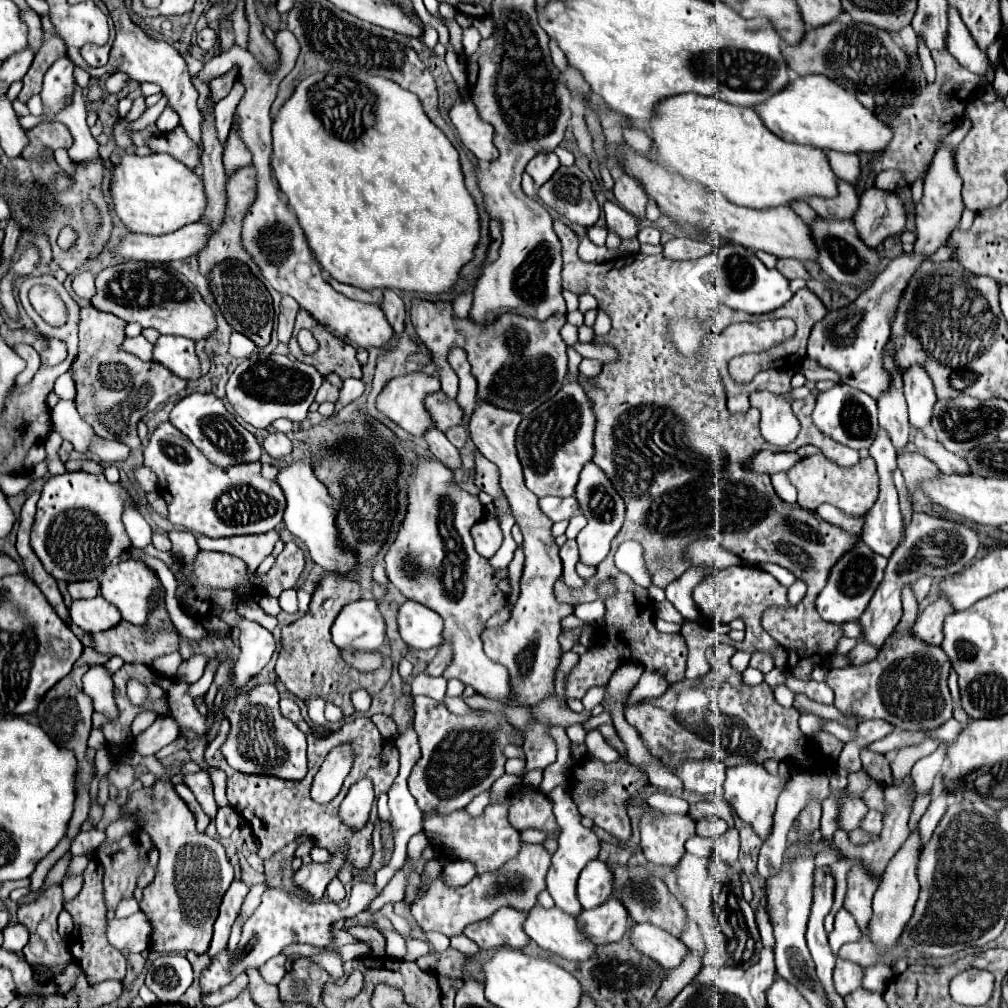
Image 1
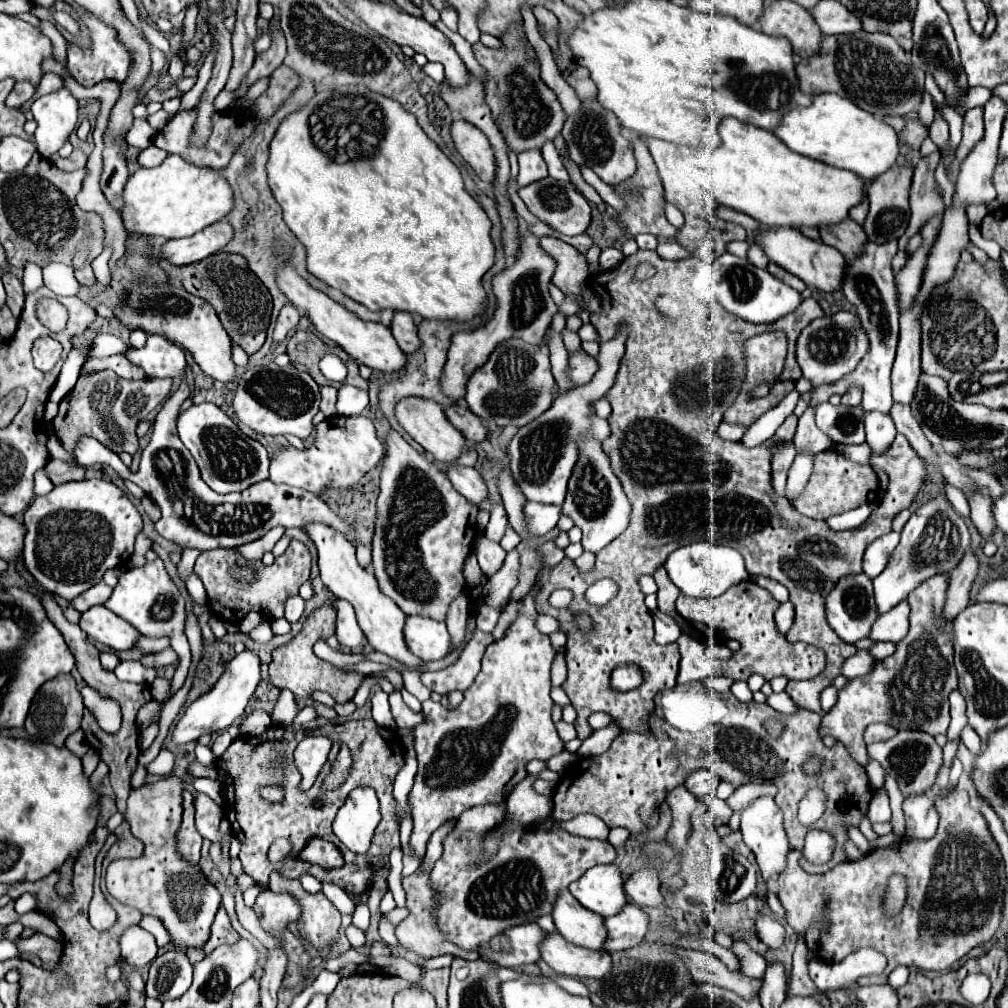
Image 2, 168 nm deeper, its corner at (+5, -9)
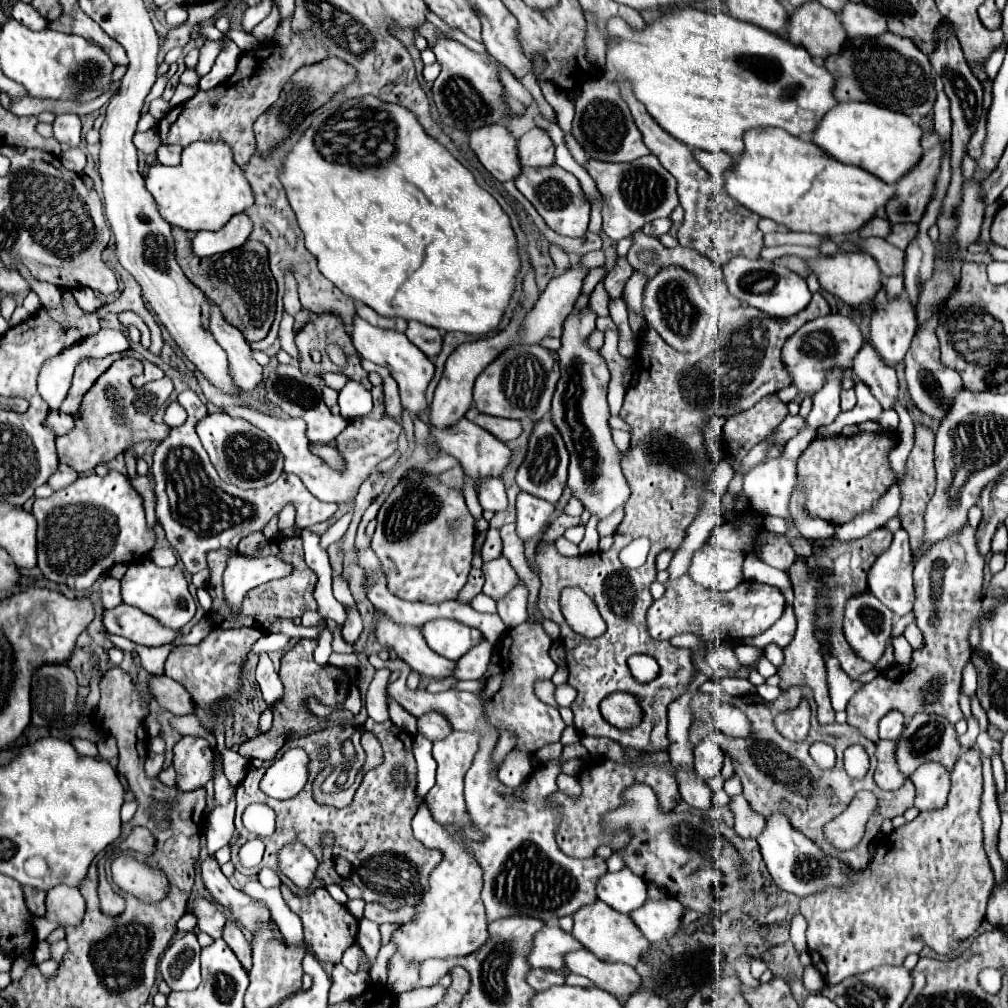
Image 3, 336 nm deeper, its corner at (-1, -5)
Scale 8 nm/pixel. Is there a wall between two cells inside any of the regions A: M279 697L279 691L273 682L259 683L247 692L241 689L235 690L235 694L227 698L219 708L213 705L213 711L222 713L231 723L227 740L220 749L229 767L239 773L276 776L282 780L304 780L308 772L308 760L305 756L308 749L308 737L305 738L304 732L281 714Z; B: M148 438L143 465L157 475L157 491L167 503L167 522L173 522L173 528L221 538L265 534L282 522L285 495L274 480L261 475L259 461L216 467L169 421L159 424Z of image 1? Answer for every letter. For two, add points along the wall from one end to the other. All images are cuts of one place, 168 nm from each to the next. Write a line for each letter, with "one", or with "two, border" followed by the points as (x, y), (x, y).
A: one
B: one

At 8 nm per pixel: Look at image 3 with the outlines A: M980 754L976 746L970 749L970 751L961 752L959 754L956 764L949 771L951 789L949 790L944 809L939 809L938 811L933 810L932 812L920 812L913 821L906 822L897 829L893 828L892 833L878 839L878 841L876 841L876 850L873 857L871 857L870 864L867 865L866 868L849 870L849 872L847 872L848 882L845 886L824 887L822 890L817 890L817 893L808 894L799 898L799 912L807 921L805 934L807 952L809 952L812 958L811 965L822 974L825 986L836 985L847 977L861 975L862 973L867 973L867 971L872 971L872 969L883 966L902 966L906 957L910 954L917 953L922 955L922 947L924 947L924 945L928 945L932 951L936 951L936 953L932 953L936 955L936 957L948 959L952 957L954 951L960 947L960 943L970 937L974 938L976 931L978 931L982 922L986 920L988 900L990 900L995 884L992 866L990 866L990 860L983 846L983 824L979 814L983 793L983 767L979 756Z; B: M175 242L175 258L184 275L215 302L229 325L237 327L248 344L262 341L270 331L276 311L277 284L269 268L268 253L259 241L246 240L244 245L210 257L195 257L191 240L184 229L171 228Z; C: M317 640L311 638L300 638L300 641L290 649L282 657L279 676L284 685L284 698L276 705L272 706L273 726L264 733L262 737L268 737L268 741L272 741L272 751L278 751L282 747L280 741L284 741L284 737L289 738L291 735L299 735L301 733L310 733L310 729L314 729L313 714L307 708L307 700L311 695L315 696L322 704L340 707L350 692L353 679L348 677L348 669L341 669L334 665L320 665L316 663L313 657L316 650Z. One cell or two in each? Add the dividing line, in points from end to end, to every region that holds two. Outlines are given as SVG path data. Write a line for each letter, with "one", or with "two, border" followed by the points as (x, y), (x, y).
A: one
B: one
C: one

